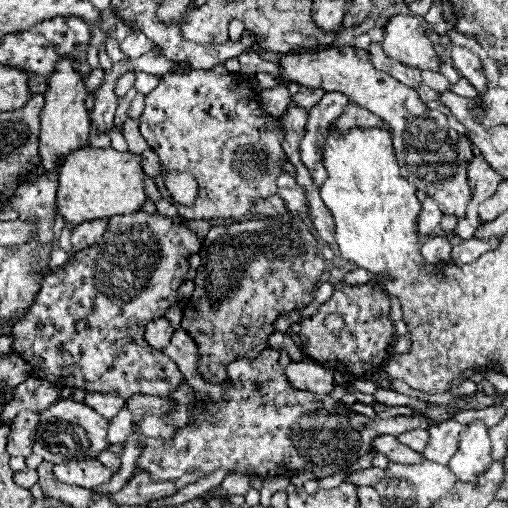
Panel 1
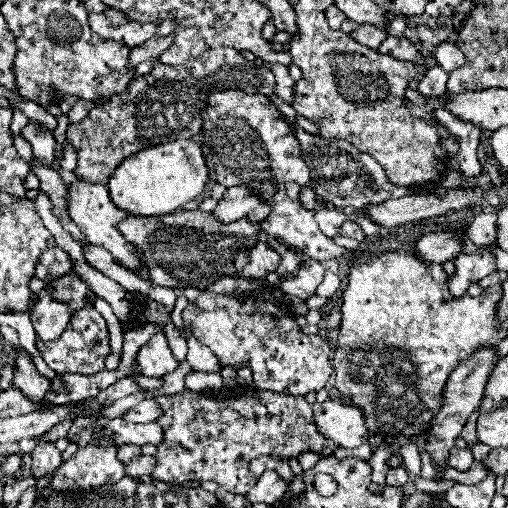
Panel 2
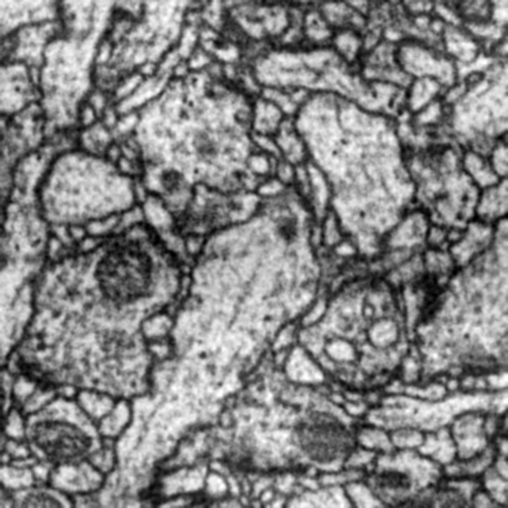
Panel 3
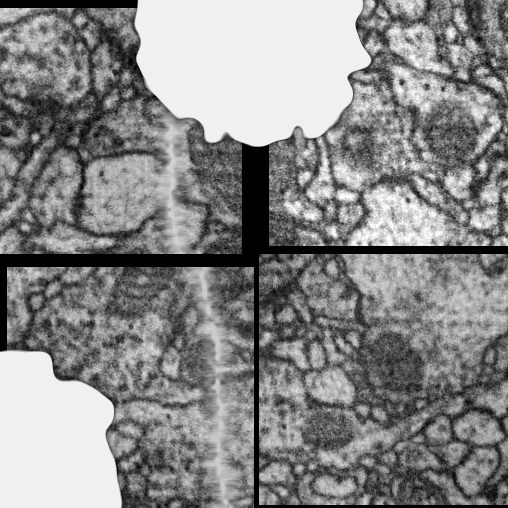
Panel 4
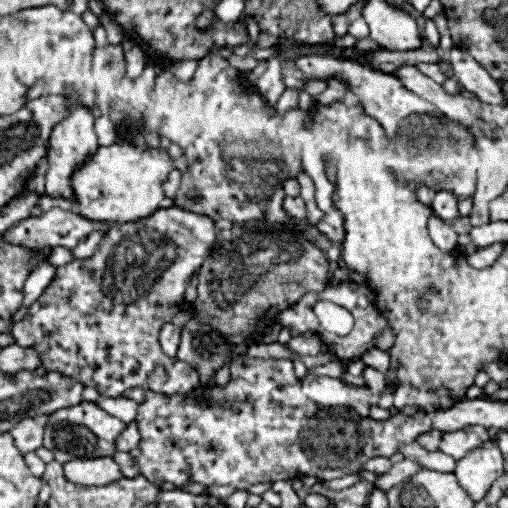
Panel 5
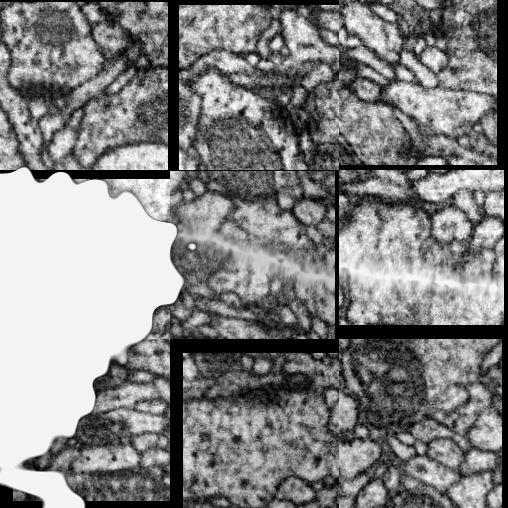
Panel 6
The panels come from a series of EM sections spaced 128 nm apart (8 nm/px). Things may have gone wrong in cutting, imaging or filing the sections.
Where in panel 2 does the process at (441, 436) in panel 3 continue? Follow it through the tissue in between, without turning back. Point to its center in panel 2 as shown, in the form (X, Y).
(504, 426)

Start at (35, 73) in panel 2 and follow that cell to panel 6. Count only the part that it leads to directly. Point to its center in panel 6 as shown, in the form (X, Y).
(51, 46)

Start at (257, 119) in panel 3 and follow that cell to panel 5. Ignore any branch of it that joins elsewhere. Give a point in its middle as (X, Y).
(270, 87)

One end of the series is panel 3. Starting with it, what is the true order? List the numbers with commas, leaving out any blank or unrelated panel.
3, 1, 5, 4, 6, 2

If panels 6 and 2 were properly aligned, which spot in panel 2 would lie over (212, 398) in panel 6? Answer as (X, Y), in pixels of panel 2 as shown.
(193, 383)

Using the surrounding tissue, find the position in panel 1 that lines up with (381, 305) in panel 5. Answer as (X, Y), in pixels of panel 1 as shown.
(375, 304)

